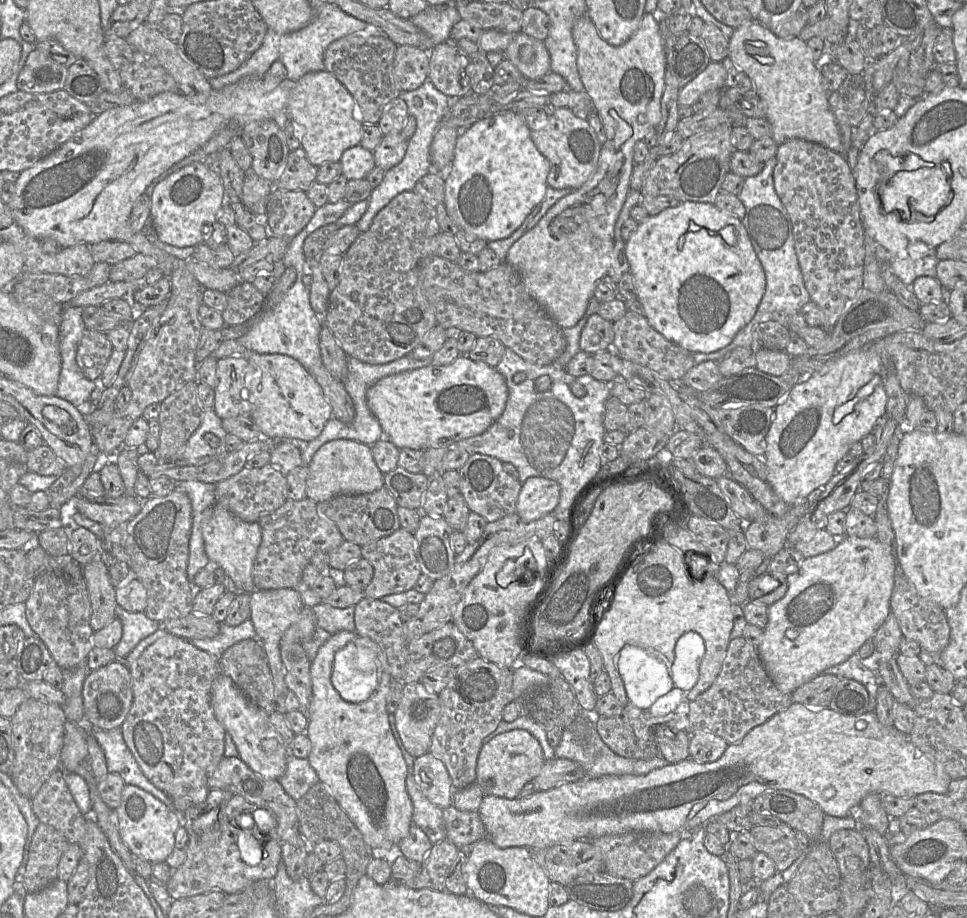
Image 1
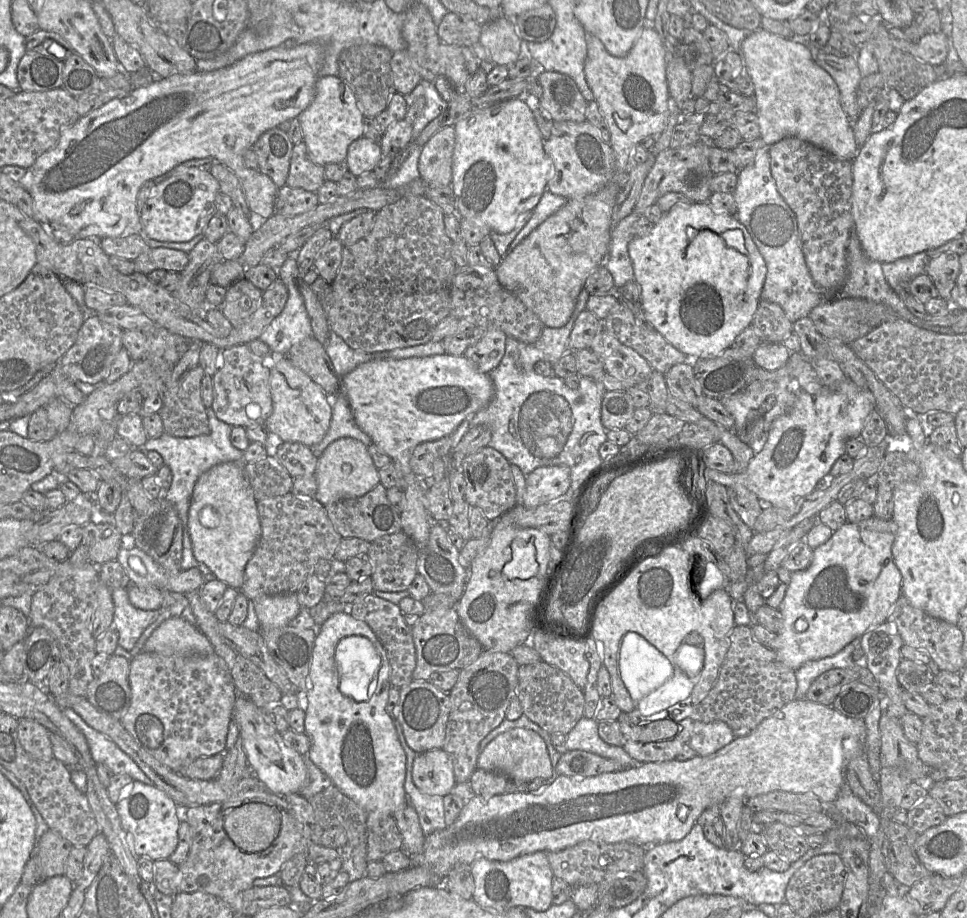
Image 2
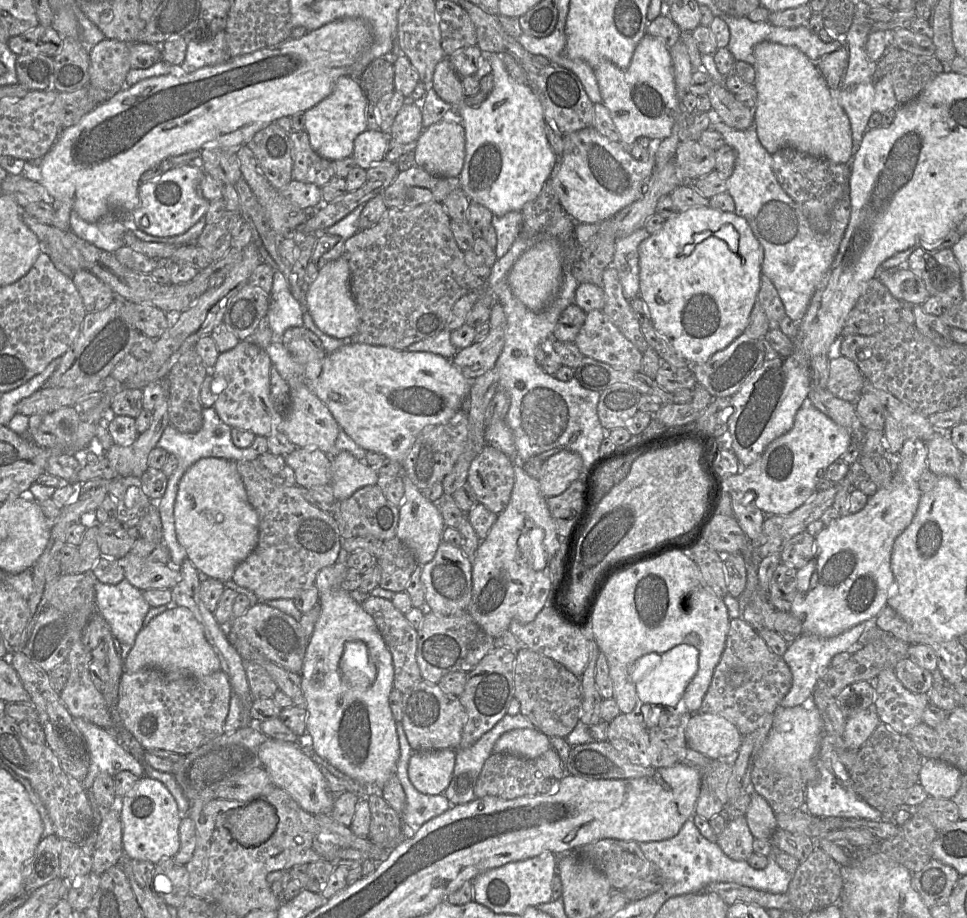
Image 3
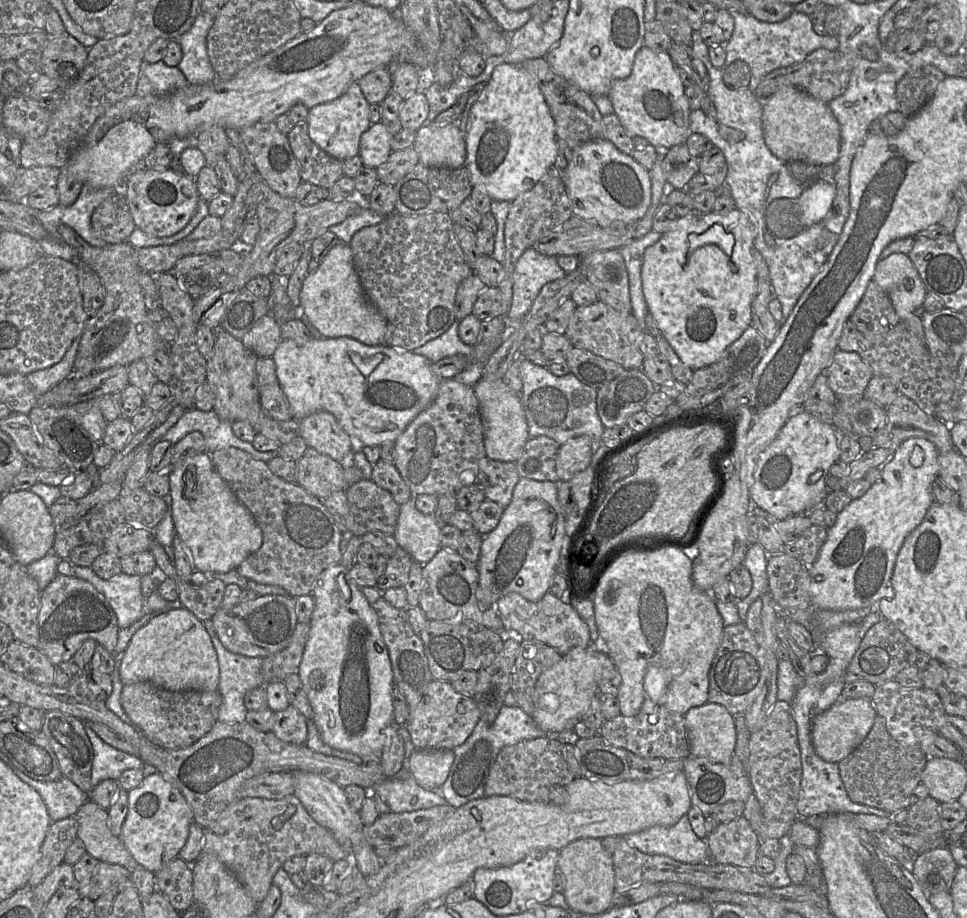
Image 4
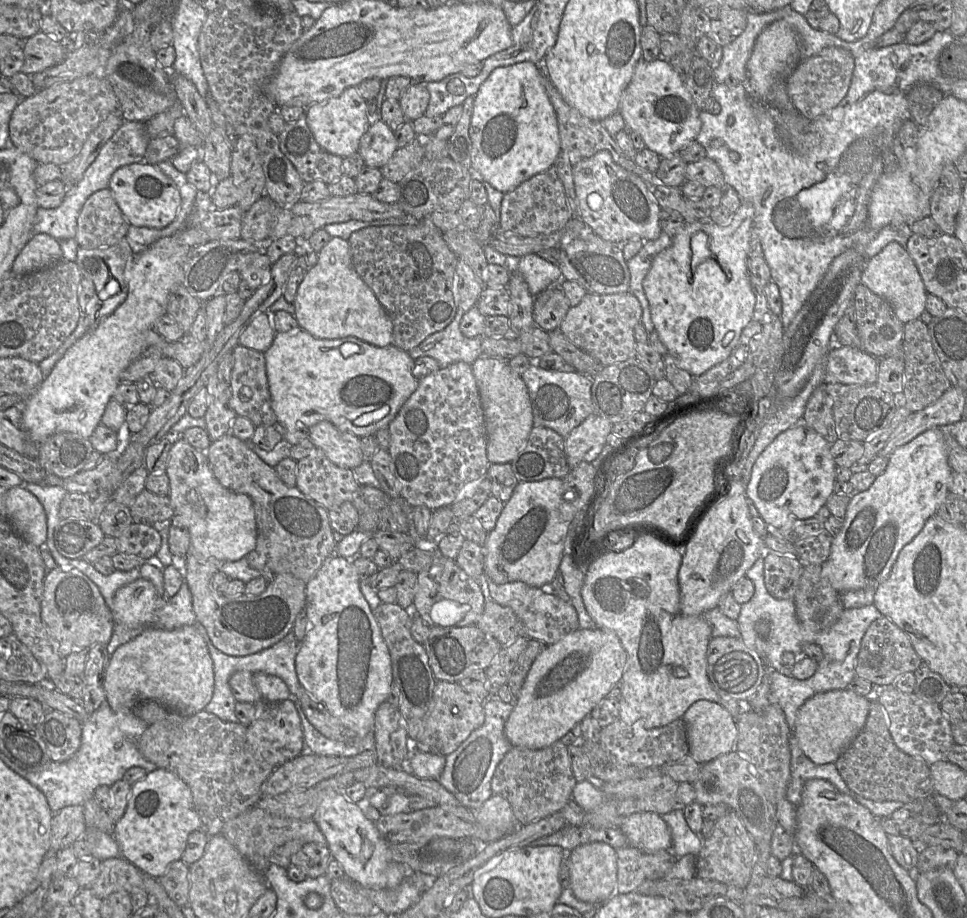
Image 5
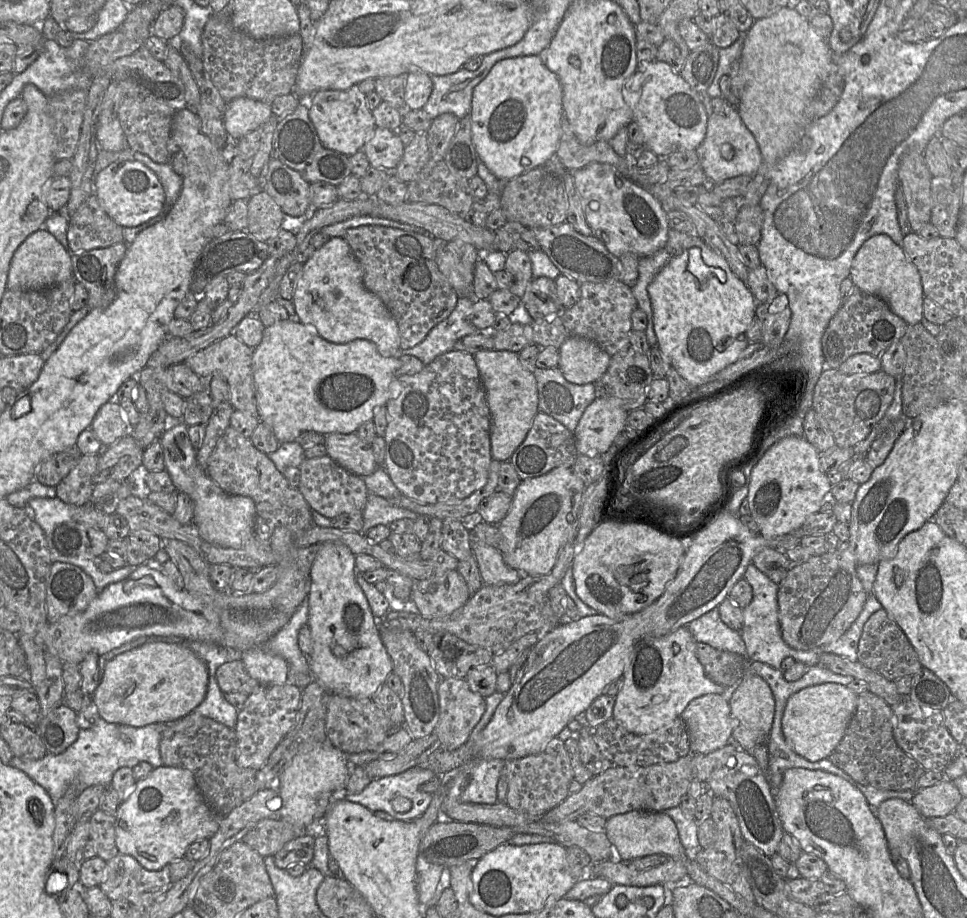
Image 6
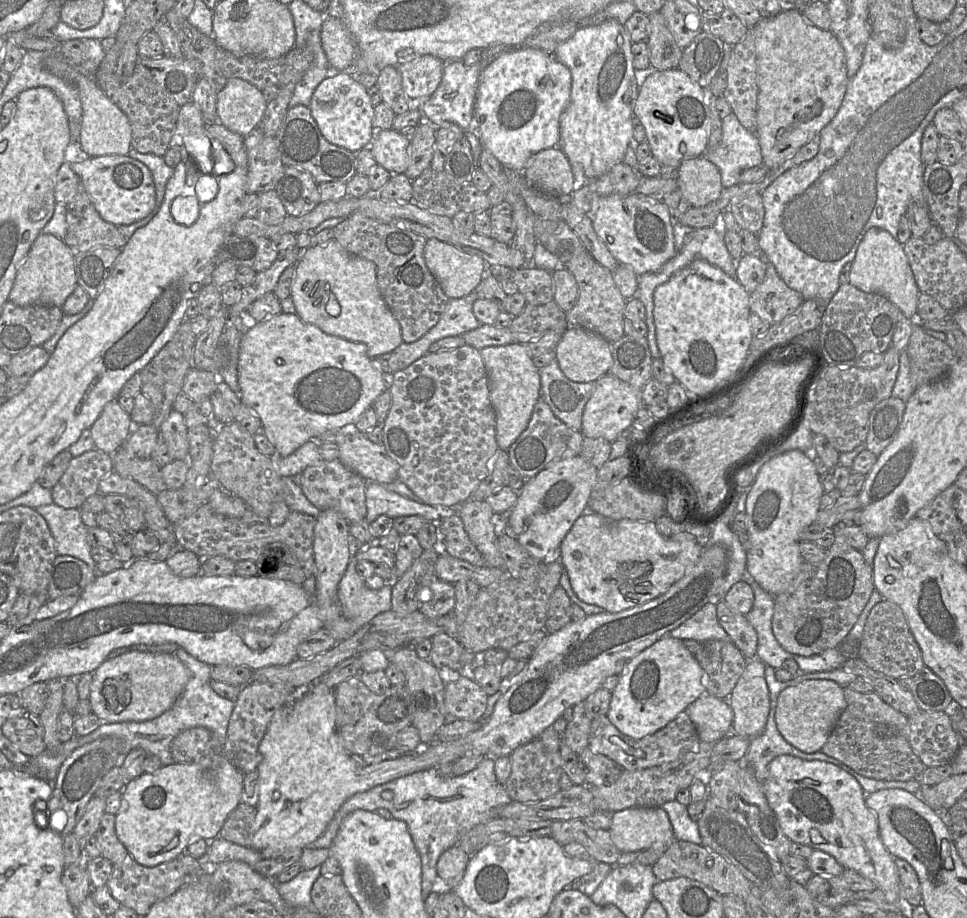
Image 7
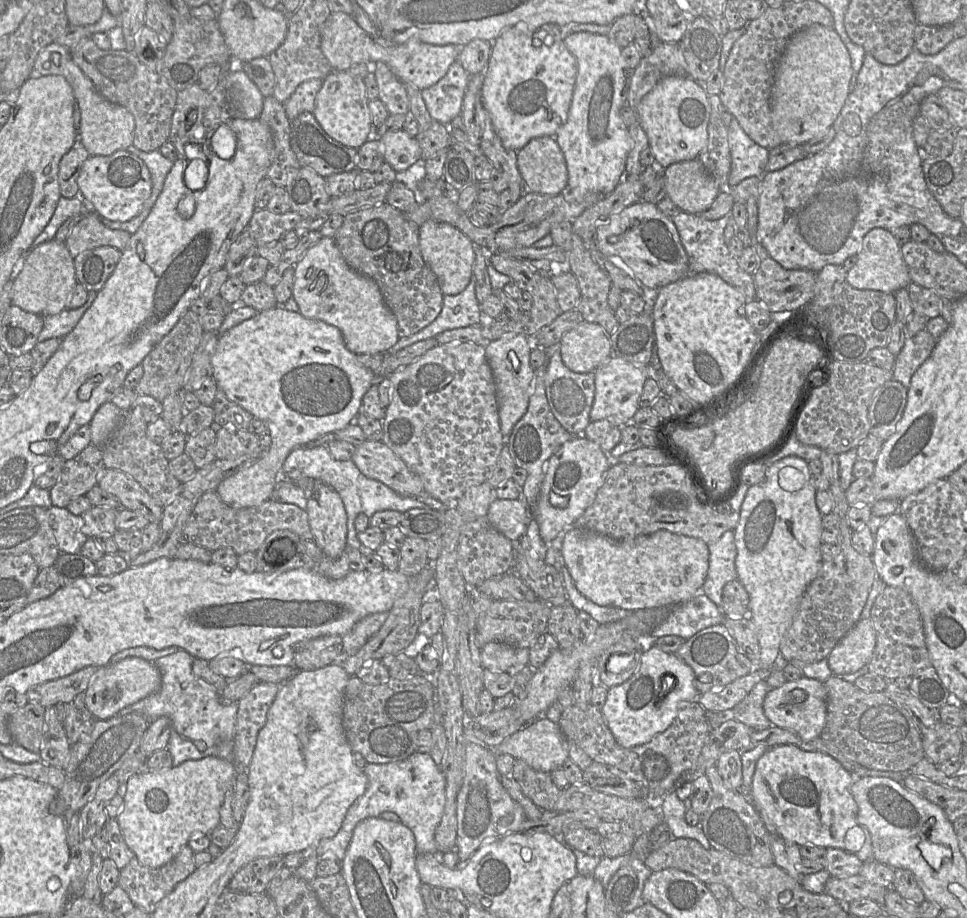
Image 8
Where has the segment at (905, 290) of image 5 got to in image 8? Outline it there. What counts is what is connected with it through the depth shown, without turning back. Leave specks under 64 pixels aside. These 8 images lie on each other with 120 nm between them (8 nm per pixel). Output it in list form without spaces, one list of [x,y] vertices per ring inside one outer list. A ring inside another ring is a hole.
[[[874,228],[864,236],[857,262],[847,272],[846,281],[856,289],[892,294],[901,288],[908,288],[912,281],[901,254],[901,247],[891,232],[883,228]]]

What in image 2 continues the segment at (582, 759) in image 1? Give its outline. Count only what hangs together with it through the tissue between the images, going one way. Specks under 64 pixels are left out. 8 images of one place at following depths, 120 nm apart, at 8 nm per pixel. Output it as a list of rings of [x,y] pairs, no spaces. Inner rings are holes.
[[[582,717],[577,724],[574,726],[574,728],[567,734],[567,742],[566,742],[566,747],[567,751],[572,751],[572,750],[584,750],[588,751],[594,754],[597,754],[599,756],[602,756],[607,759],[614,760],[618,762],[623,768],[630,768],[630,767],[635,767],[640,764],[644,763],[638,763],[635,759],[633,759],[622,747],[619,746],[614,746],[611,744],[606,743],[598,733],[598,721],[595,718],[587,718],[587,717]]]

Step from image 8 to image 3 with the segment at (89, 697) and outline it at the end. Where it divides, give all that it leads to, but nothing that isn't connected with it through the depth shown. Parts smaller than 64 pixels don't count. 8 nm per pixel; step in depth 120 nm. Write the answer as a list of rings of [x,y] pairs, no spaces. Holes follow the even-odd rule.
[[[179,606],[159,614],[138,633],[124,662],[124,672],[136,673],[146,668],[158,669],[170,679],[182,679],[210,675],[221,670],[221,665],[201,624],[188,608]]]

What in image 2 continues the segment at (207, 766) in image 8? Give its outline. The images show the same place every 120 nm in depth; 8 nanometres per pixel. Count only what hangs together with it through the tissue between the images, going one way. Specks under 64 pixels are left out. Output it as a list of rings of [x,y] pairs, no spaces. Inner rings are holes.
[[[134,781],[116,804],[116,810],[126,833],[127,843],[137,857],[157,861],[169,859],[174,853],[178,844],[181,815],[186,809],[177,807],[165,792],[155,785]]]

